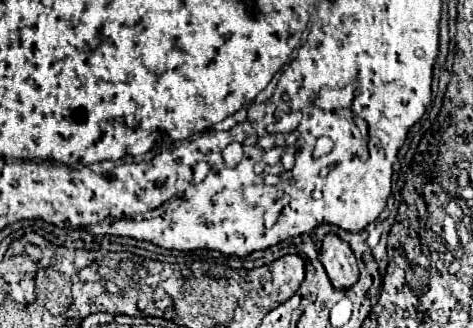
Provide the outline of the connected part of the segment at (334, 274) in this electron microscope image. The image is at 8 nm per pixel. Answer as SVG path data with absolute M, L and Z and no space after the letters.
M327 234L323 238L321 262L327 270L331 284L339 290L347 290L359 280L357 258L355 258L351 246L335 234Z

